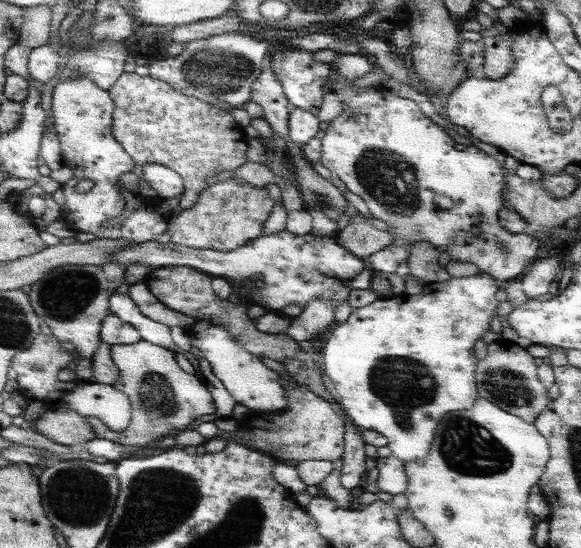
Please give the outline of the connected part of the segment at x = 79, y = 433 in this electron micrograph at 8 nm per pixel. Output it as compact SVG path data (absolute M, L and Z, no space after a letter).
M68 408L44 412L32 427L42 436L64 446L85 443L96 437L86 418Z

